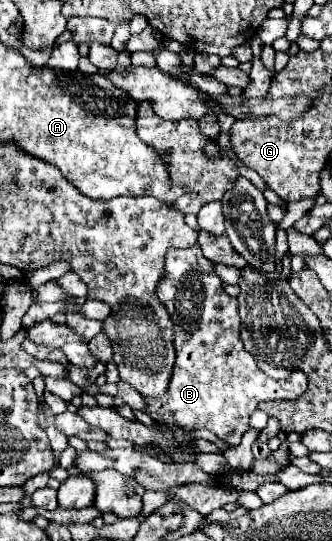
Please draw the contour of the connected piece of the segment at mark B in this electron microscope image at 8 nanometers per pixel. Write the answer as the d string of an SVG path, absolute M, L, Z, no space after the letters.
M198 244L186 250L170 248L170 252L166 252L164 276L156 286L156 296L168 310L170 320L174 322L174 348L176 348L176 362L166 392L160 398L142 396L146 402L144 412L152 416L156 422L162 422L172 428L180 426L184 430L210 430L228 444L238 446L244 432L248 430L248 418L258 408L260 402L296 400L304 394L308 386L306 374L298 370L288 380L272 380L258 368L254 358L250 358L250 354L244 350L240 338L238 302L236 298L228 296L222 290L222 280L214 274L214 264L204 258Z

